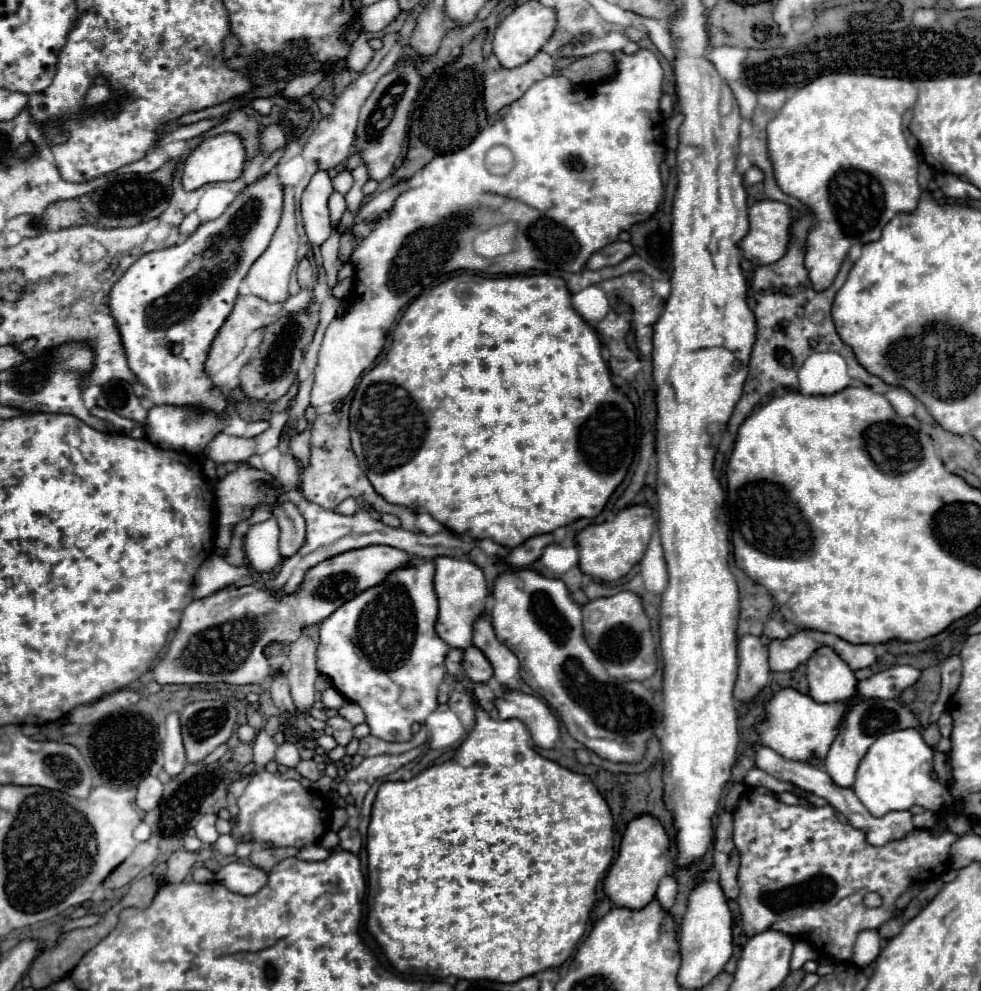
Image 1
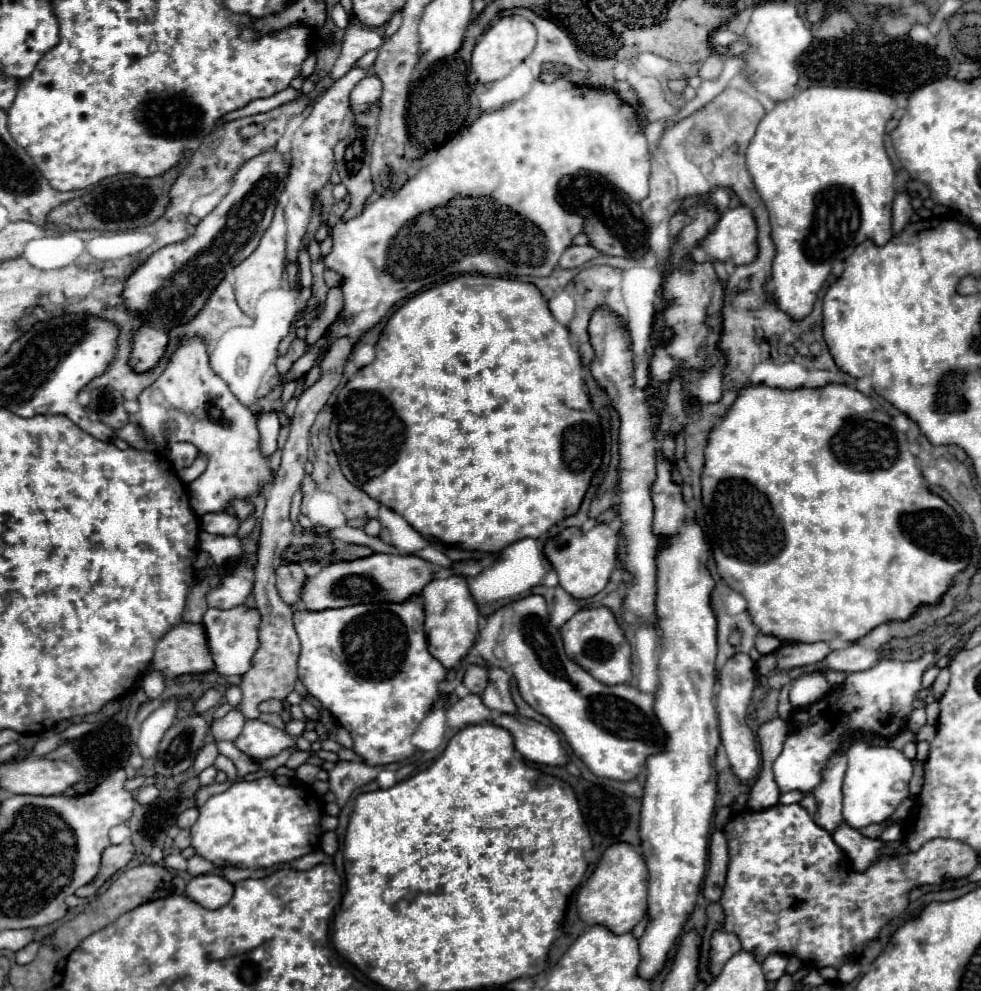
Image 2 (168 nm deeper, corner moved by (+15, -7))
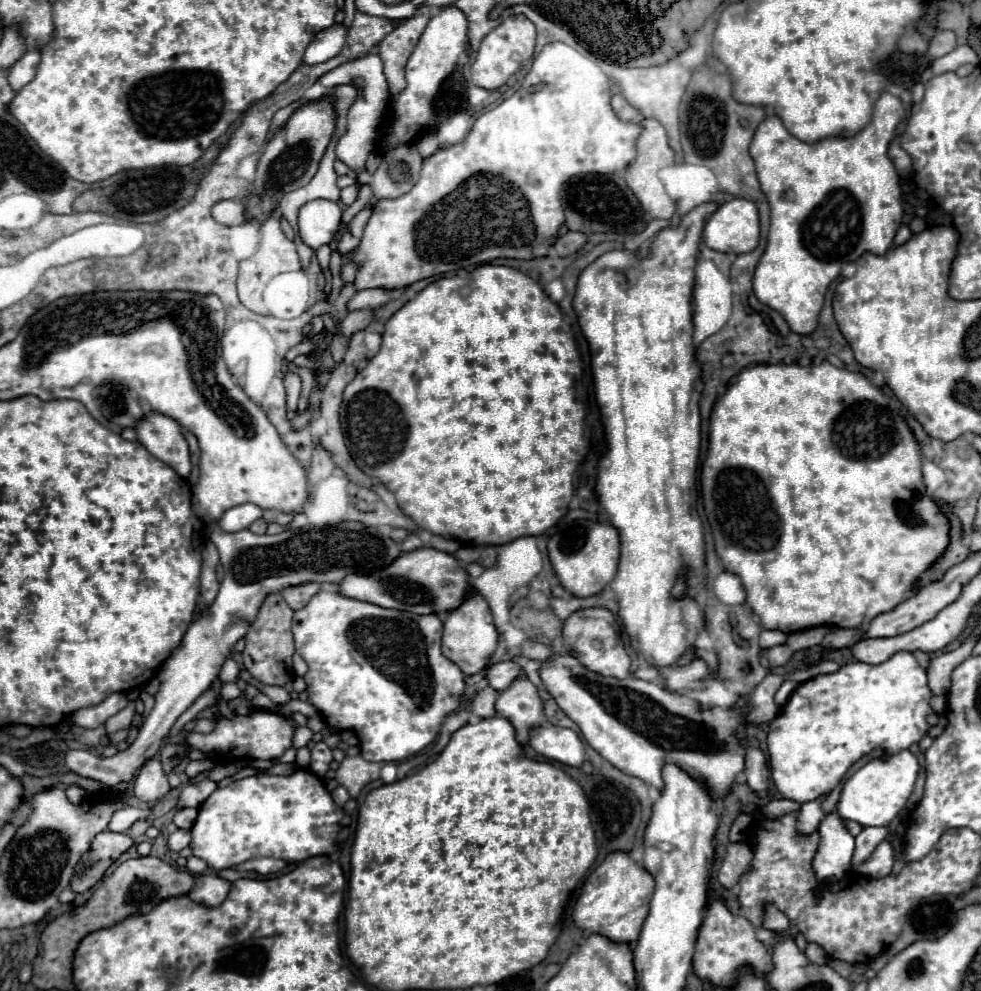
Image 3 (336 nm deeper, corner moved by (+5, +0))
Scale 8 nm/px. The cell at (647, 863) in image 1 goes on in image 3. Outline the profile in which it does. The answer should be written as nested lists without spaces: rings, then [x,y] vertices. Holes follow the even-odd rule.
[[[626,851],[610,853],[586,879],[582,895],[574,907],[574,923],[580,929],[600,933],[612,941],[634,941],[640,935],[646,909],[654,893],[654,877],[638,865]]]

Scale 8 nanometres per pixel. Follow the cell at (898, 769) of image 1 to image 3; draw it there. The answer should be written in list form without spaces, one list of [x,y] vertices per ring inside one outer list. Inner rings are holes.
[[[908,749],[898,751],[894,755],[870,759],[856,773],[852,773],[852,777],[846,779],[840,801],[836,805],[840,817],[858,821],[864,827],[890,825],[906,809],[906,801],[912,795],[918,771],[920,771],[918,759]]]

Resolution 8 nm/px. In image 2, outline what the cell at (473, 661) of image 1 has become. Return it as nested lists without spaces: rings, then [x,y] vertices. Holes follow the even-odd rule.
[[[468,666],[464,674],[464,686],[470,688],[472,694],[482,694],[488,686],[488,670],[482,666]]]

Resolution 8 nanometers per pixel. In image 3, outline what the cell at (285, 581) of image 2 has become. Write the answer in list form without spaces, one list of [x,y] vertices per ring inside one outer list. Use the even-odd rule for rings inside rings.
[[[300,583],[294,587],[284,587],[282,597],[296,611],[302,609],[302,605],[306,605],[312,599],[312,595],[318,591],[320,591],[320,583]]]

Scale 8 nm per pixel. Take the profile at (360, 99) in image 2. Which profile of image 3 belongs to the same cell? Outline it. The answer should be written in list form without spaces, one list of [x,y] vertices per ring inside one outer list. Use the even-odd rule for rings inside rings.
[[[368,53],[362,59],[350,61],[350,65],[342,65],[342,69],[334,69],[330,73],[326,73],[324,77],[318,79],[318,83],[322,83],[324,87],[334,87],[340,83],[350,83],[354,85],[362,95],[350,107],[348,112],[348,121],[346,133],[340,137],[338,145],[336,145],[336,155],[340,161],[344,161],[348,167],[362,171],[366,157],[376,149],[378,143],[378,135],[380,135],[380,127],[386,119],[386,111],[388,111],[388,103],[390,103],[390,93],[388,93],[388,83],[386,77],[382,73],[382,61],[378,61],[378,53]]]

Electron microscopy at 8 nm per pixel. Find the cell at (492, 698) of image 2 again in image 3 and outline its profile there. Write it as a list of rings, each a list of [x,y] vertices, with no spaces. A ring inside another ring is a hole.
[[[528,677],[514,679],[514,683],[500,693],[496,711],[514,725],[516,737],[522,745],[528,743],[528,731],[544,721],[542,699]]]

